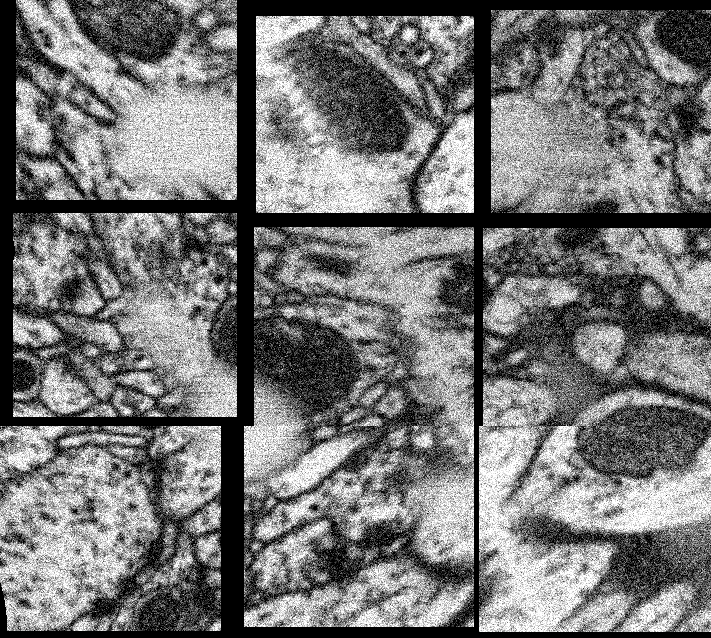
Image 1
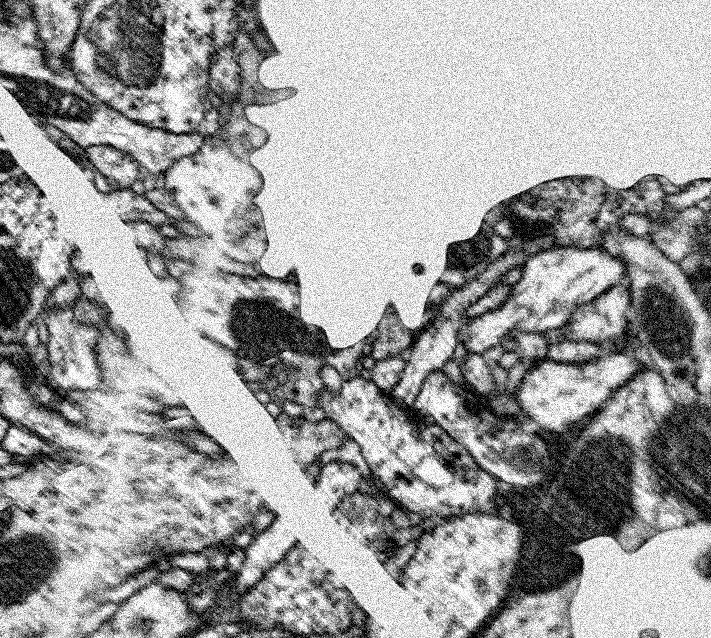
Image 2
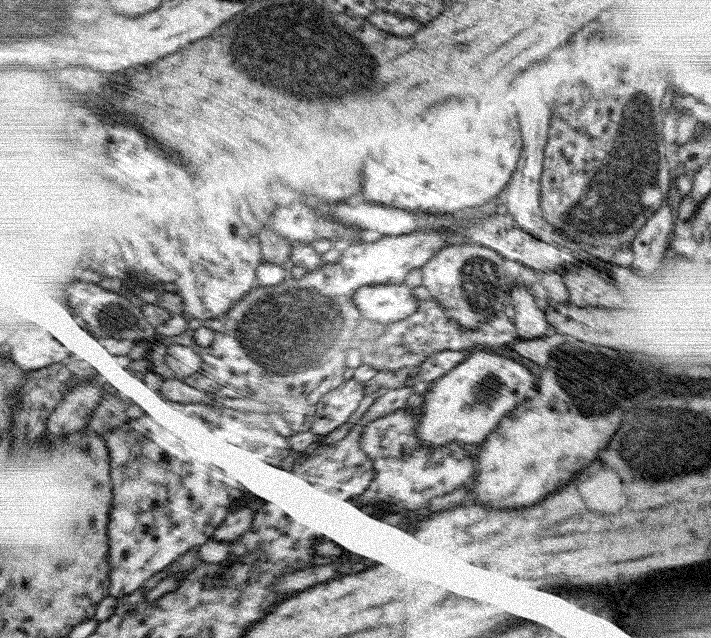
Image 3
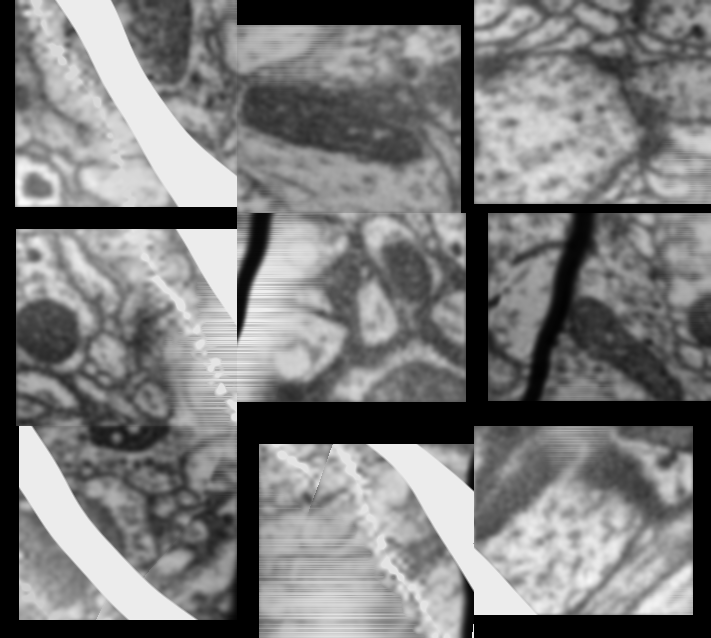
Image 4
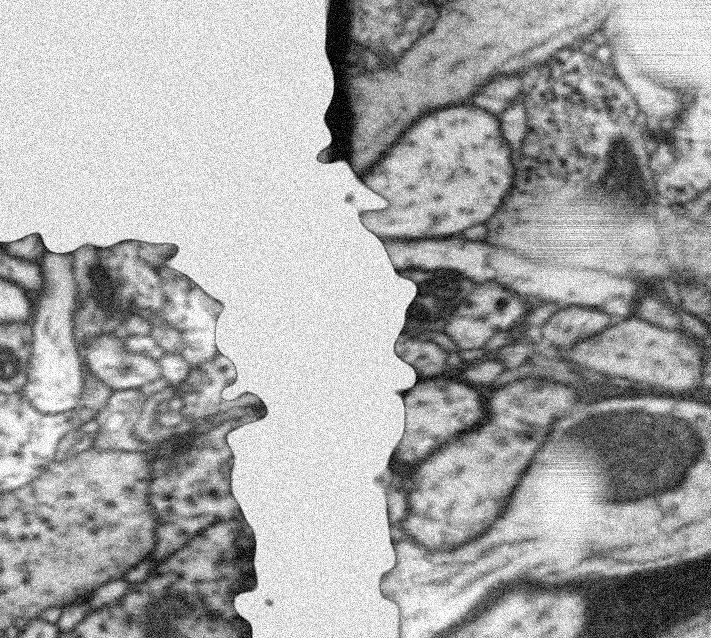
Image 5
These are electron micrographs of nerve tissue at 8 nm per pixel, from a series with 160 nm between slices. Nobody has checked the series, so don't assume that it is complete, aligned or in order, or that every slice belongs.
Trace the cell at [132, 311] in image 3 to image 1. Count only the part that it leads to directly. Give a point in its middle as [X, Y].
[149, 383]

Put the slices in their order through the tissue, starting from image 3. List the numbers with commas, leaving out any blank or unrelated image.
3, 5, 1, 4, 2

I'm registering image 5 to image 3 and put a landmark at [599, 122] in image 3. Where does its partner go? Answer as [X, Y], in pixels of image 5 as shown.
[578, 144]

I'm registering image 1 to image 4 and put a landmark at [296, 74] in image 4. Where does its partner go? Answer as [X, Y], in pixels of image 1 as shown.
[326, 51]

